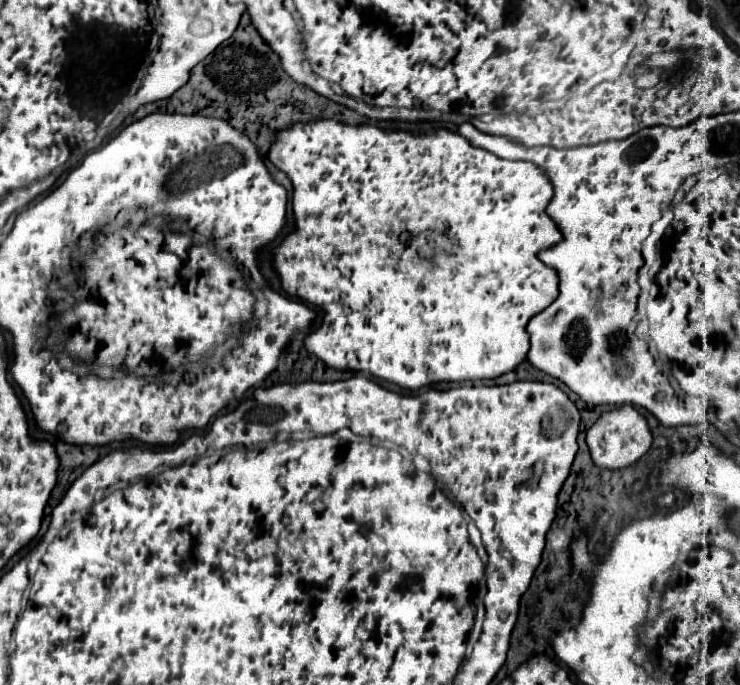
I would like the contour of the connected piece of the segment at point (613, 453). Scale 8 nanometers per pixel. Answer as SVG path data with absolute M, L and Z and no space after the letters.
M620 407L616 411L604 413L586 433L586 443L594 465L600 469L624 469L634 465L650 447L650 429L646 419L634 407Z

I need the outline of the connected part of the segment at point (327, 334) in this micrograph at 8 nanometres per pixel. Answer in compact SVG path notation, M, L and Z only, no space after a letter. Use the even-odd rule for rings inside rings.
M336 119L296 123L280 133L274 133L274 141L268 151L270 163L284 171L294 187L294 231L290 231L280 245L272 249L272 267L280 277L280 285L286 295L298 297L304 303L324 311L322 325L308 333L304 349L320 359L326 367L336 371L364 371L394 383L402 389L418 391L424 385L438 381L474 381L474 379L496 379L516 369L528 355L528 321L544 311L558 297L556 271L538 259L538 253L550 249L562 241L562 233L554 219L546 213L546 207L554 195L552 183L544 169L530 161L508 161L500 159L486 149L474 147L466 137L448 129L430 129L424 133L412 133L402 129L378 129L366 123L350 125ZM450 241L458 241L460 249L456 255L448 255L446 247Z

